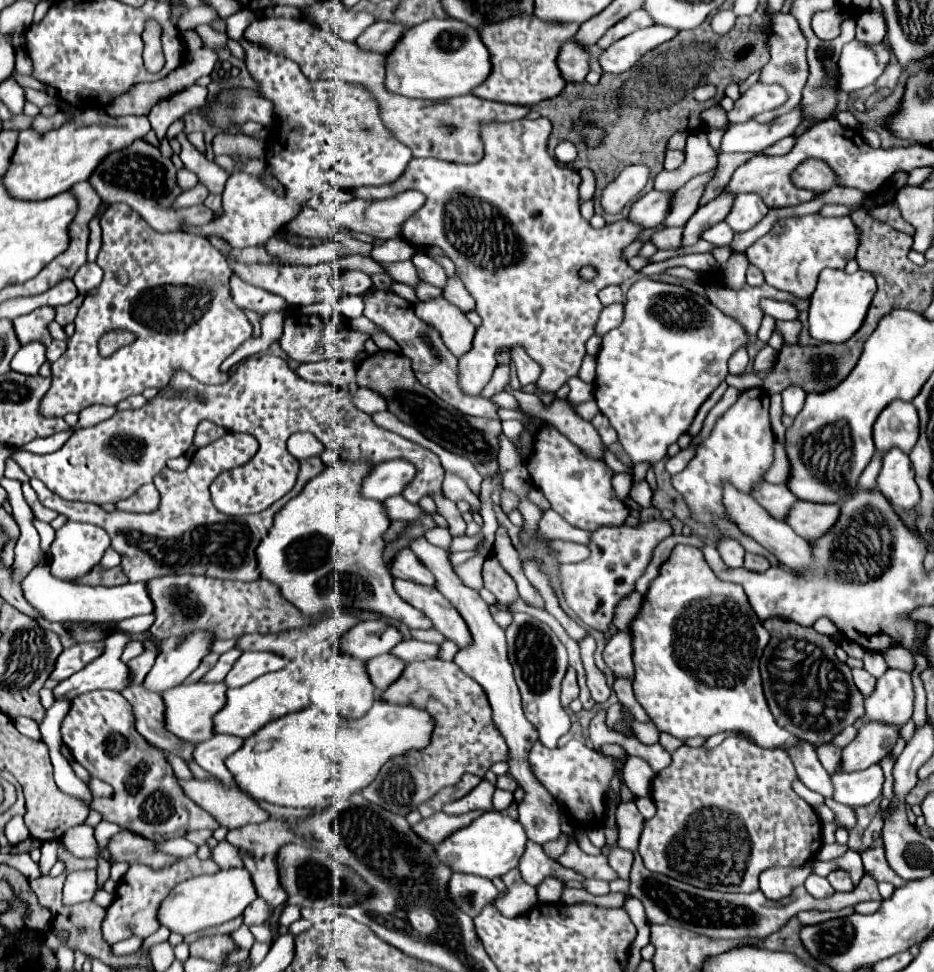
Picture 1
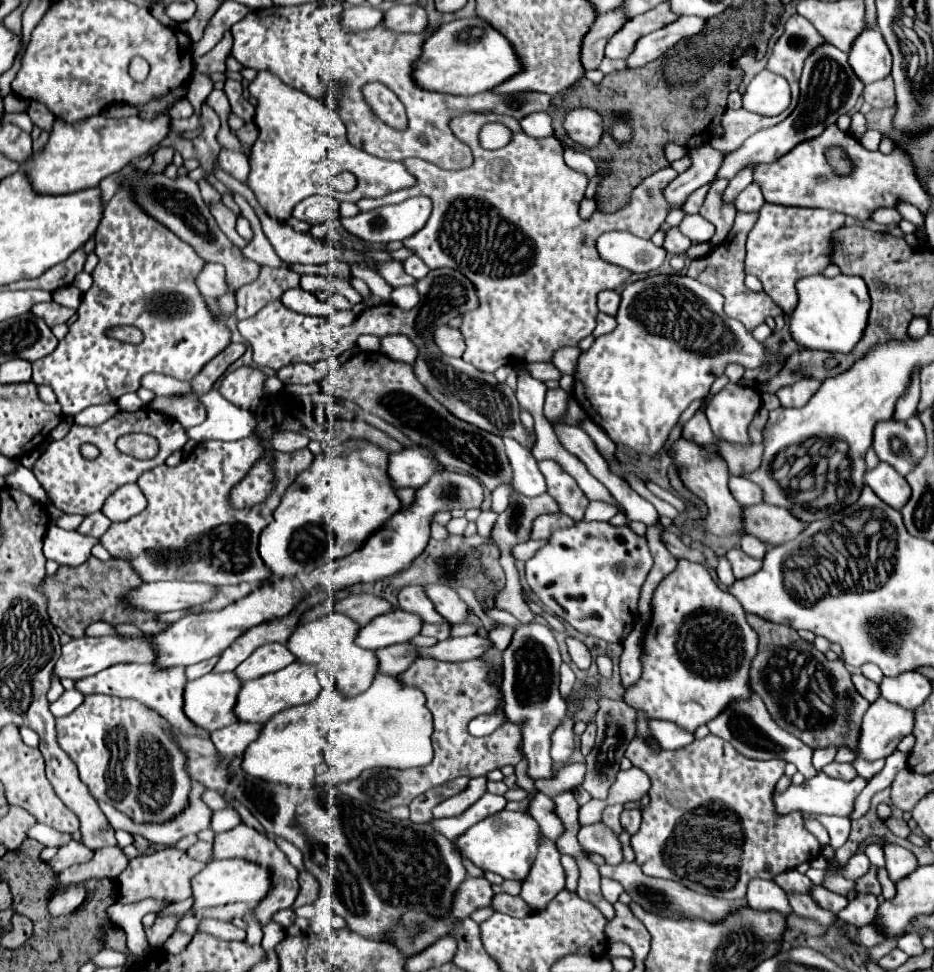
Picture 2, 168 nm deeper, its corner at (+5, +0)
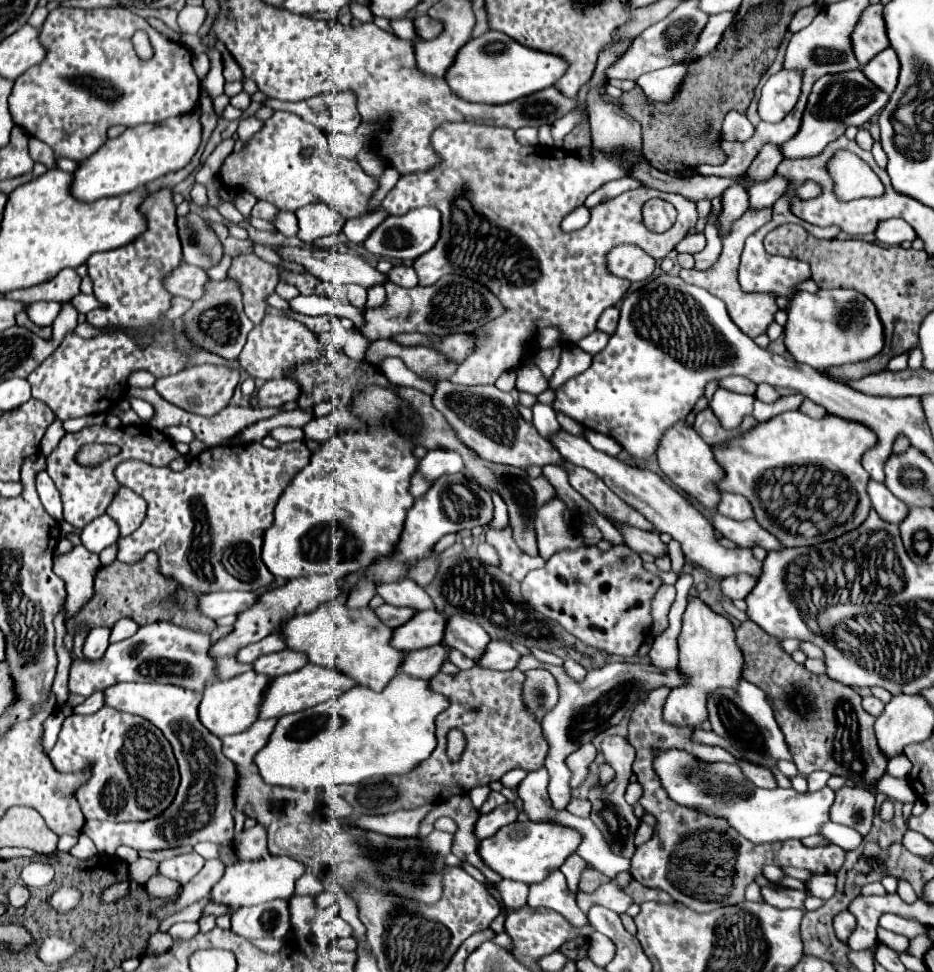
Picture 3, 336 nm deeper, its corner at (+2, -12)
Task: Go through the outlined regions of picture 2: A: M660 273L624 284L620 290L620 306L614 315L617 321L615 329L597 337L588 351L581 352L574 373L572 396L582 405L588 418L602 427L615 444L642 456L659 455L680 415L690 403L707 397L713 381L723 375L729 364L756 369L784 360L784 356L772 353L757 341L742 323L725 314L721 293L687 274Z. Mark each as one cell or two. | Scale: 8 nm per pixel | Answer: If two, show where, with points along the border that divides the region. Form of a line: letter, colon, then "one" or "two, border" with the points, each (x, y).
A: one

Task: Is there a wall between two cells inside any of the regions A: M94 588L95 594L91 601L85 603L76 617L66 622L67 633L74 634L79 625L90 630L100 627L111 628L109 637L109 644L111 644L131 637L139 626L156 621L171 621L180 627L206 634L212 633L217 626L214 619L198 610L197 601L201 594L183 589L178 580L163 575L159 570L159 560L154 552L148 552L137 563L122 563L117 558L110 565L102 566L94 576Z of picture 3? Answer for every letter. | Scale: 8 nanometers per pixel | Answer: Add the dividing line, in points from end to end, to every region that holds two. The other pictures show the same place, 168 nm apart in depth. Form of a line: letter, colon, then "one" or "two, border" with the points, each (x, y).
A: two, border (138, 626), (128, 616), (123, 616), (111, 628)

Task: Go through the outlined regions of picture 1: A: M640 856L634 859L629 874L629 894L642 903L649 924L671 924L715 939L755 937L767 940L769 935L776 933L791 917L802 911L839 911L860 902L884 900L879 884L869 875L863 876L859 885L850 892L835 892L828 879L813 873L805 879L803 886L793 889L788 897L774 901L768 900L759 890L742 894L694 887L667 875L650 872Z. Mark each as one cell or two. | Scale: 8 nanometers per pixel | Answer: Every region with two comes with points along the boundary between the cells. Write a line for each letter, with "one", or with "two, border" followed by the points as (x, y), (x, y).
A: two, border (802, 886), (815, 897), (829, 896), (834, 891)

